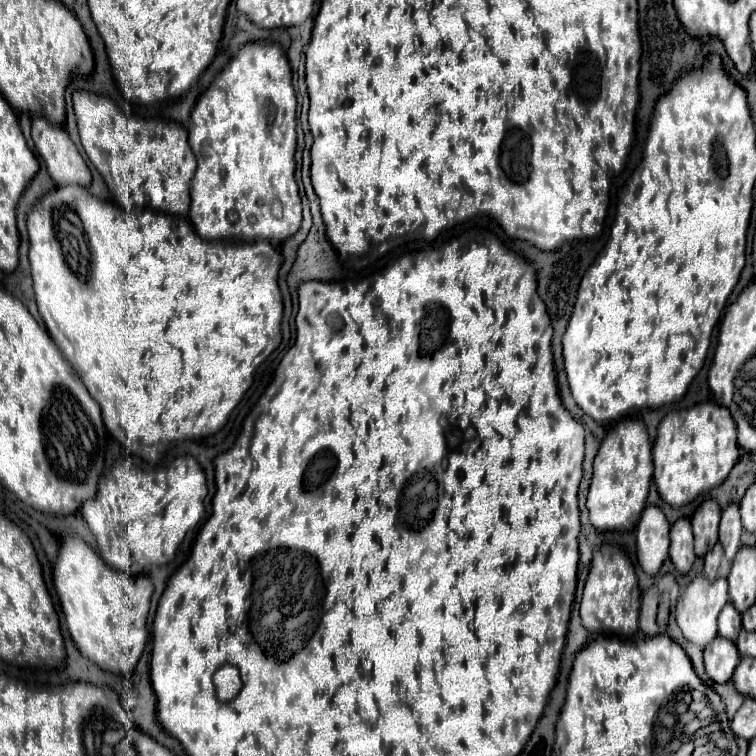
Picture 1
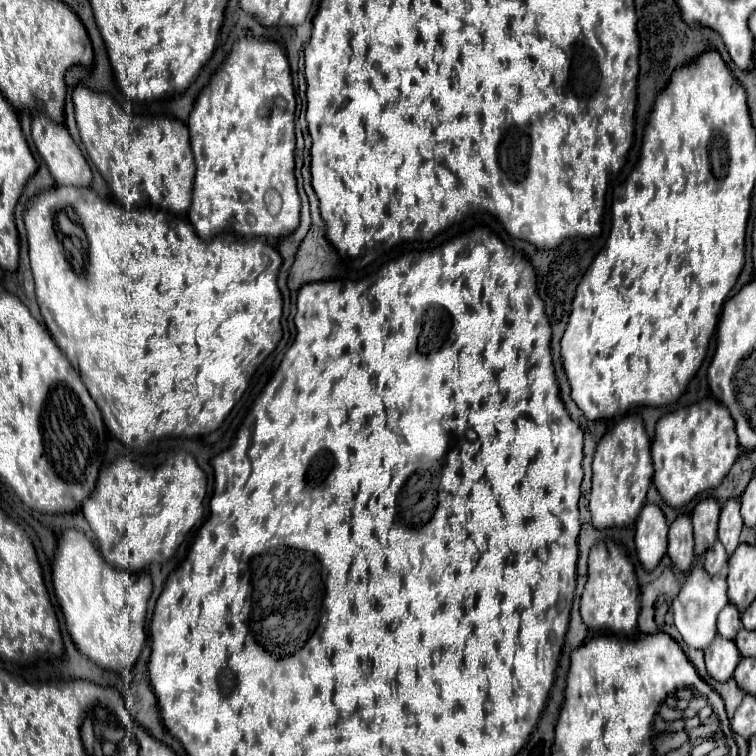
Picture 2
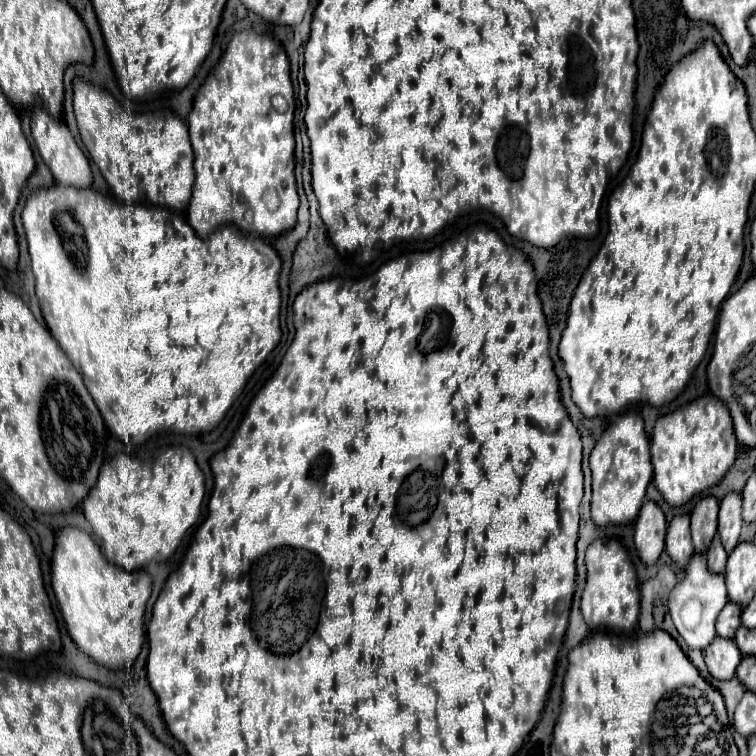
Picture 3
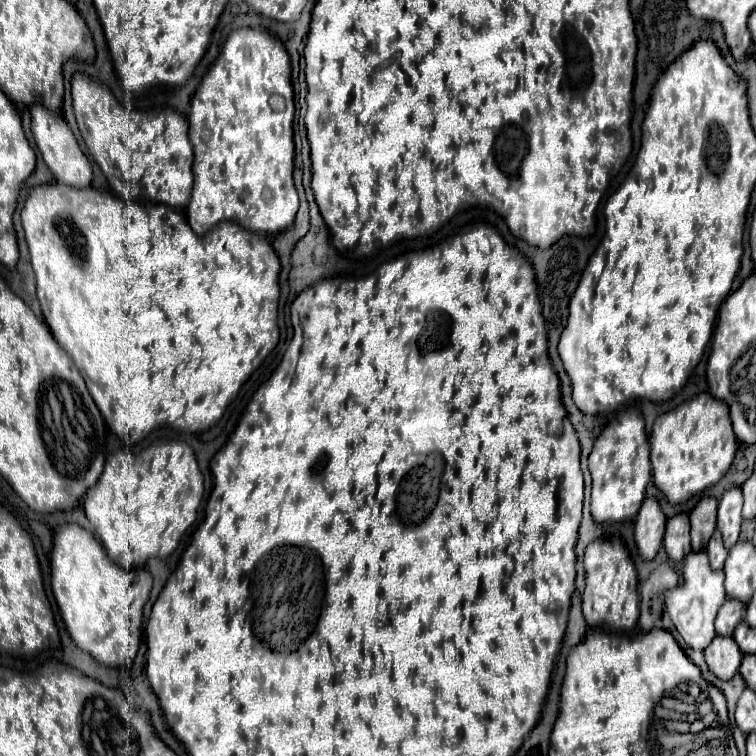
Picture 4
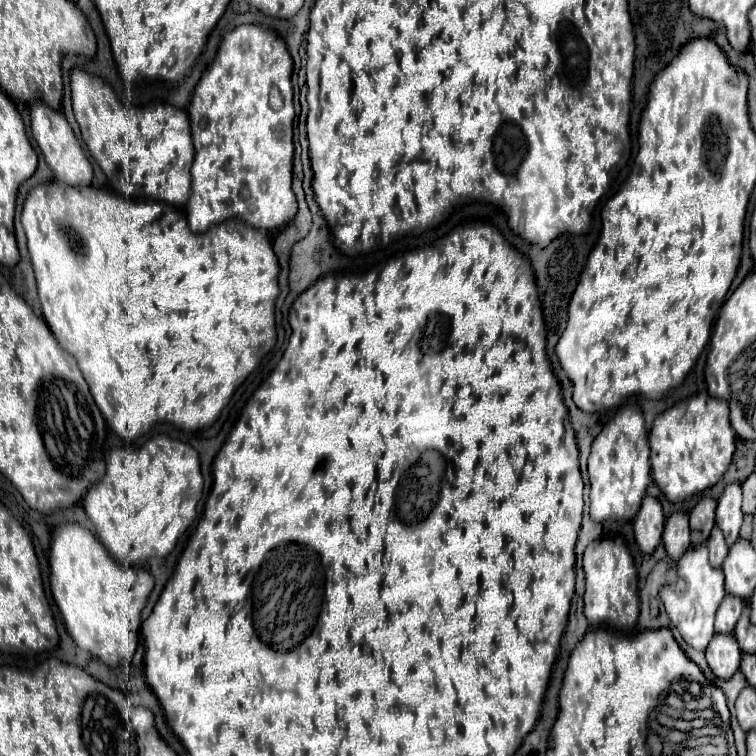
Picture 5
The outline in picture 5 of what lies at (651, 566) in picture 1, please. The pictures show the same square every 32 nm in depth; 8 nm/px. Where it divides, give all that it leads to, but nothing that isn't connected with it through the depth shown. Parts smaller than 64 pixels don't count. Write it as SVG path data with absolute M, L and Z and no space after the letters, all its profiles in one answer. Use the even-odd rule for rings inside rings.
M646 496L642 506L634 518L634 534L640 550L644 554L652 554L656 544L660 542L664 530L664 512L660 502L654 496Z

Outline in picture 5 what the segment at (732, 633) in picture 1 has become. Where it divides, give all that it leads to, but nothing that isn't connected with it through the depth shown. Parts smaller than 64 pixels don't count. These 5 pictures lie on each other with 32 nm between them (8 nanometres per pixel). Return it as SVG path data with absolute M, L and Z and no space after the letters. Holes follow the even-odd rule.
M728 594L716 612L716 632L722 632L722 634L732 632L740 618L742 606L744 602L740 598L734 598L732 594Z

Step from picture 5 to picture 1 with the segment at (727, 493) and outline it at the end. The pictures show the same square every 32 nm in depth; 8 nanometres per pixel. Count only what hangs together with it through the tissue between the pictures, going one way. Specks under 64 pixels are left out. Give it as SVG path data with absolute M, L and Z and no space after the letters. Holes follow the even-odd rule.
M728 504L728 508L722 512L720 518L720 544L724 546L726 560L732 560L736 550L740 548L740 532L742 532L742 522L738 504Z

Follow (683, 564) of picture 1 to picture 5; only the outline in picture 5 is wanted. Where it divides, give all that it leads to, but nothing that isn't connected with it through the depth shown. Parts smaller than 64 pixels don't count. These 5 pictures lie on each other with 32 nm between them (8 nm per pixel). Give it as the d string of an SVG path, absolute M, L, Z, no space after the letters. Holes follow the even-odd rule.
M674 512L666 518L664 524L664 546L672 560L678 560L684 550L690 546L690 530L688 530L688 514L686 512Z

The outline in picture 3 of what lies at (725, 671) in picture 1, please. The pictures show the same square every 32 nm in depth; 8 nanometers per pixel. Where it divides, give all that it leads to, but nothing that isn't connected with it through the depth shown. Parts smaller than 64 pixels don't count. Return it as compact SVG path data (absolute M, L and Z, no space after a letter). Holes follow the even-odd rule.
M716 636L712 644L704 650L708 672L718 680L730 680L736 674L736 668L742 660L740 650L736 648L736 642L732 638Z

